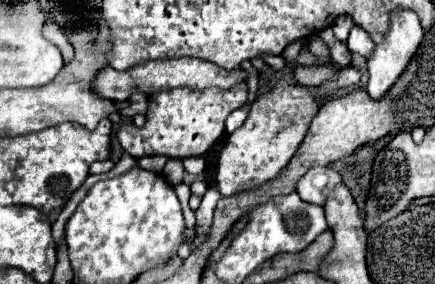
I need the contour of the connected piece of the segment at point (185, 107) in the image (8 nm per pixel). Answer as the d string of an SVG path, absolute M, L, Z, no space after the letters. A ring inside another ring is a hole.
M236 83L230 89L172 89L164 93L154 93L150 97L146 125L144 127L120 127L116 137L124 151L134 159L144 155L164 155L170 159L186 159L204 155L224 133L224 119L248 101L248 85Z

